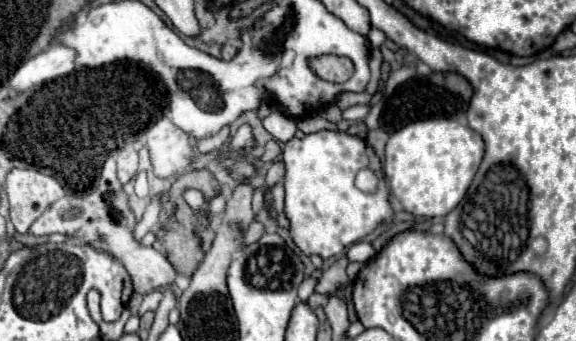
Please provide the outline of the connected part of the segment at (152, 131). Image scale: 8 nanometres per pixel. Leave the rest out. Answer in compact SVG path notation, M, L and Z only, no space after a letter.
M166 117L148 127L148 151L154 173L160 177L182 173L194 159L190 137L174 127Z

